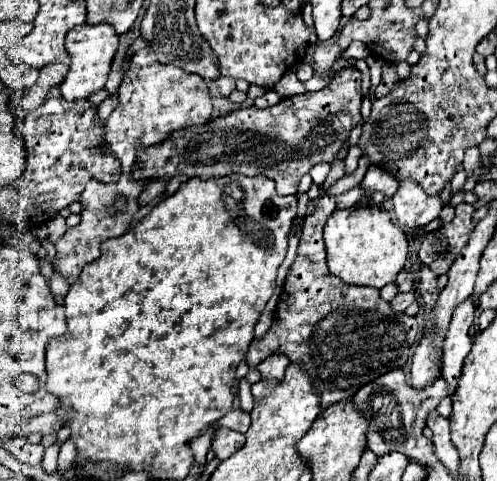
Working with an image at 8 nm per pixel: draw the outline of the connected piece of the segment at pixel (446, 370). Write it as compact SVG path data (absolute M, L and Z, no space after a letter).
M471 299L457 305L457 309L453 311L453 319L451 319L445 343L443 343L441 377L449 385L449 397L453 397L453 393L457 389L463 361L465 361L467 353L471 351L469 327L473 323L473 317L475 317L475 303Z

